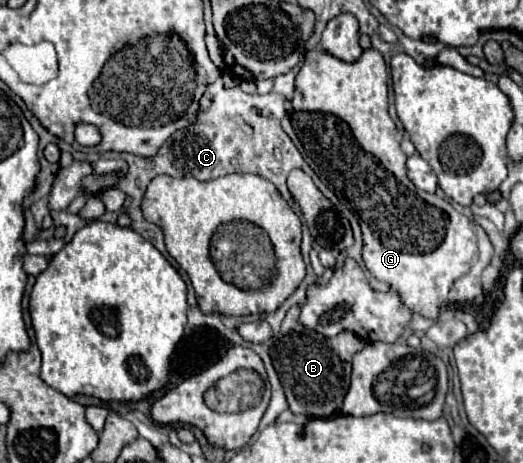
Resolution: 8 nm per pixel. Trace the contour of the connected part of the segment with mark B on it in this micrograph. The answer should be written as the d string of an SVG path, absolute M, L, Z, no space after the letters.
M294 306L288 310L282 330L276 336L276 350L272 348L272 364L278 372L278 378L284 386L290 410L294 414L302 412L306 416L326 418L340 410L342 400L346 396L348 384L350 384L350 362L352 356L366 346L364 340L360 340L352 332L340 332L334 338L326 338L298 320L300 308Z

